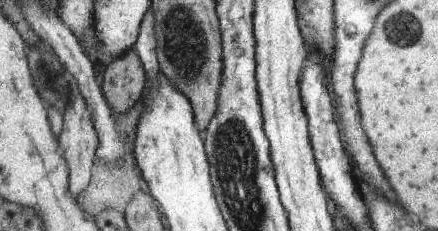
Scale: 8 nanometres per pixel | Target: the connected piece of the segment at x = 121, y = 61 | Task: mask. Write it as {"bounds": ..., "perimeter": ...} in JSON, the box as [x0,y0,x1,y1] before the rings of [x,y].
{"bounds":[103,48,148,114],"perimeter":[[[132,48],[114,59],[105,70],[103,91],[113,112],[126,114],[148,89],[147,72],[141,56]]]}

